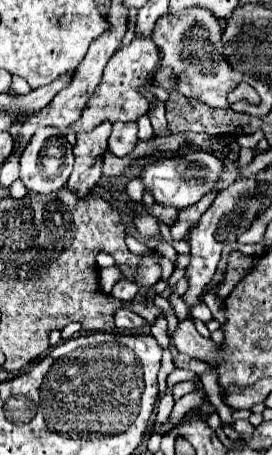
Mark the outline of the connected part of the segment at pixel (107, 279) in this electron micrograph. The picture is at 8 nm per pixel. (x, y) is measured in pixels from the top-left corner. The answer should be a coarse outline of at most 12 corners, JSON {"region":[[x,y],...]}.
{"region":[[111,268],[99,270],[99,286],[111,294],[113,286],[125,276]]}

